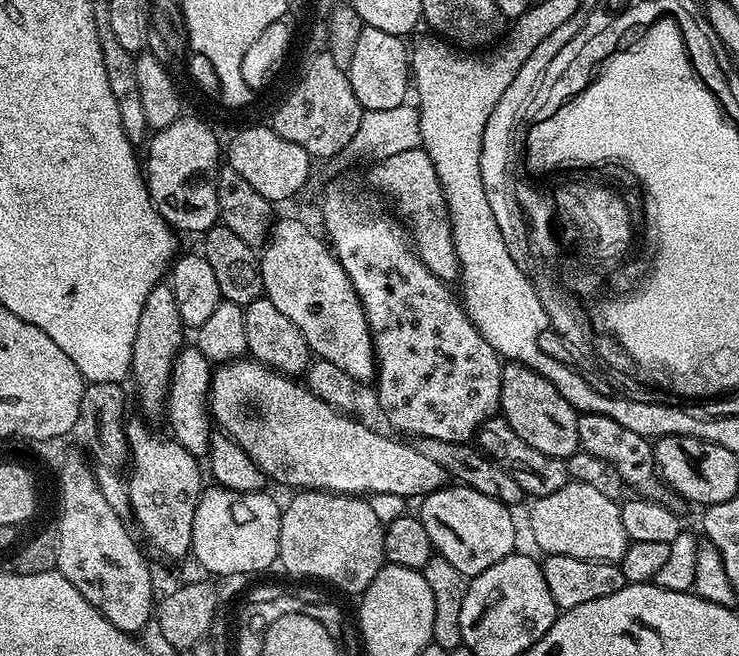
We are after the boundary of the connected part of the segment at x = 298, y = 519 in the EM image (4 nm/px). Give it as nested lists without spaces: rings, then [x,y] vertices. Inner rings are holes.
[[[300,490],[289,504],[283,505],[280,513],[280,558],[279,567],[284,567],[292,576],[313,576],[316,580],[325,580],[328,584],[333,584],[336,588],[341,588],[344,592],[356,592],[362,594],[374,582],[374,578],[380,573],[386,561],[384,558],[384,525],[381,524],[378,514],[374,514],[371,503],[367,499],[358,496],[347,496],[344,492],[318,492],[315,490]]]

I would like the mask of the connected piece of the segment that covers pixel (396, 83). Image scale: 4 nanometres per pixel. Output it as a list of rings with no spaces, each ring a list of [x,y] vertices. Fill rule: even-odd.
[[[365,26],[358,38],[358,46],[354,50],[354,59],[346,70],[348,81],[354,90],[354,98],[358,98],[365,112],[374,110],[394,110],[394,106],[405,103],[410,96],[410,52],[405,41],[394,34],[386,34],[386,30],[378,30]]]

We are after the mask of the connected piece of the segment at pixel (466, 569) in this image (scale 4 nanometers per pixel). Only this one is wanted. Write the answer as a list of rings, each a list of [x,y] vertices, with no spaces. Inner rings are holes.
[[[456,482],[423,497],[419,504],[418,515],[422,526],[426,526],[426,534],[430,534],[433,549],[439,556],[446,558],[446,562],[450,562],[450,566],[457,568],[464,577],[477,576],[482,570],[494,566],[494,562],[513,555],[515,548],[512,547],[516,544],[516,524],[512,521],[513,509],[501,500],[495,500],[486,494],[478,494],[478,490],[466,488]]]

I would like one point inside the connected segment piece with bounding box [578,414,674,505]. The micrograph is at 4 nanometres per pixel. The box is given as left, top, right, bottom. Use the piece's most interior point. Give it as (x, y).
(633, 458)

